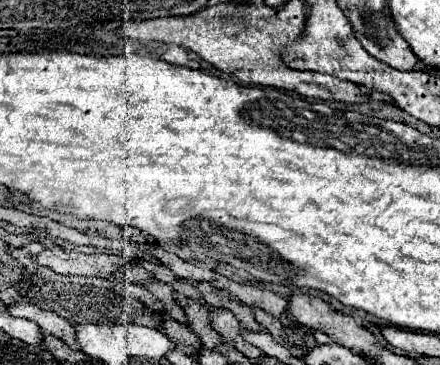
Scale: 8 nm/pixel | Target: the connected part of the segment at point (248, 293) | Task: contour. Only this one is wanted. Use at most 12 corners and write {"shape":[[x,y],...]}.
{"shape":[[215,274],[213,286],[223,288],[247,306],[271,316],[285,314],[287,300],[257,286]]}

